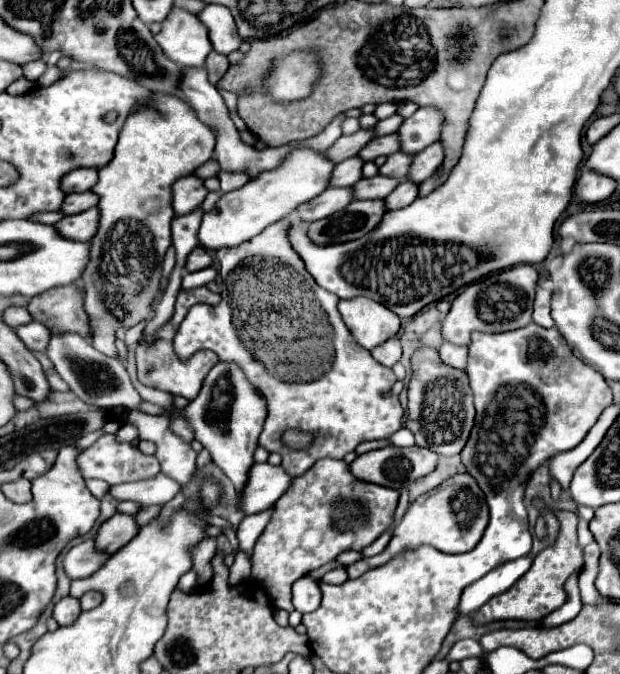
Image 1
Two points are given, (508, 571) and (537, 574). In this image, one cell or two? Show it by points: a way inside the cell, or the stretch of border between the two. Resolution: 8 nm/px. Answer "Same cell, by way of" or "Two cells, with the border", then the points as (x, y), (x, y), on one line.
Two cells, with the border (472, 615), (493, 596), (505, 592), (513, 584), (516, 584), (517, 580), (529, 570), (534, 557)

